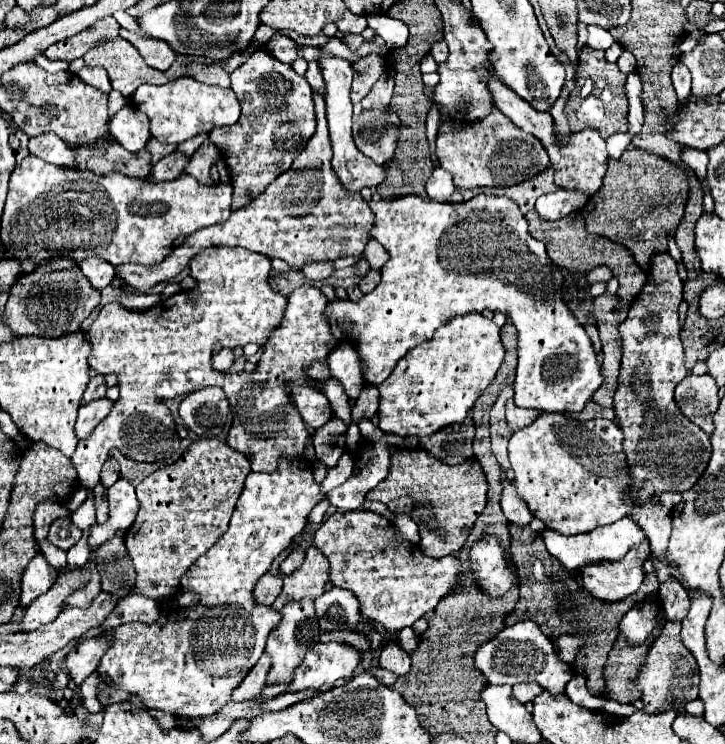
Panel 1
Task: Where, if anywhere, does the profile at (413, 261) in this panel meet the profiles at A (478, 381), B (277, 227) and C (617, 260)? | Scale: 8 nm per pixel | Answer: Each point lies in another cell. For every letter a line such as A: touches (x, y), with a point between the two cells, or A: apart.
A: touches (426, 340)
B: touches (374, 219)
C: touches (544, 245)

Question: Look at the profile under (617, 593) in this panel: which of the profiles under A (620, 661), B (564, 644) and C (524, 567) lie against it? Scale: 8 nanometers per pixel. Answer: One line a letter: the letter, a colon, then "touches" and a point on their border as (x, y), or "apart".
A: apart
B: apart
C: touches (605, 599)

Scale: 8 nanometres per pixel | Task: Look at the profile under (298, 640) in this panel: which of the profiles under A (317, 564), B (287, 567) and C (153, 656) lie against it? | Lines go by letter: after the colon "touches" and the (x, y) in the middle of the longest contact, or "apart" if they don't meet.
A: touches (295, 600)
B: apart
C: touches (271, 631)

